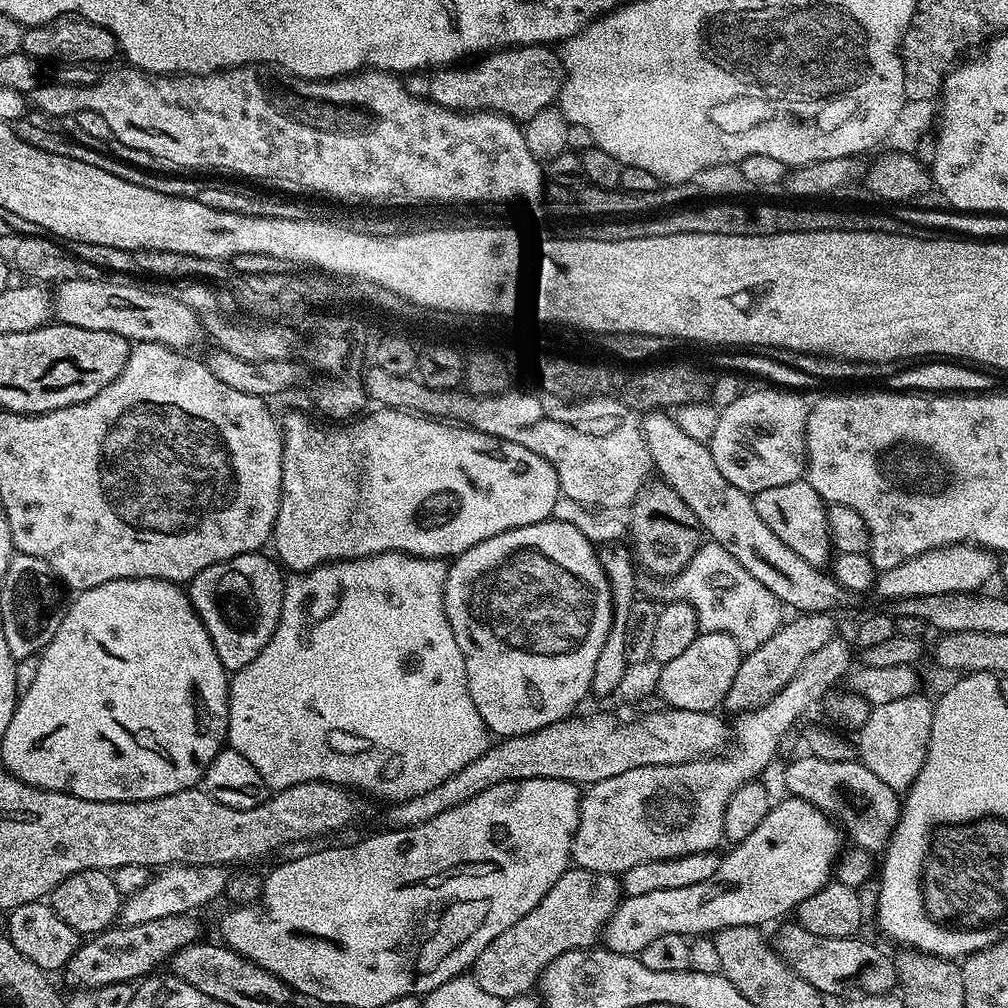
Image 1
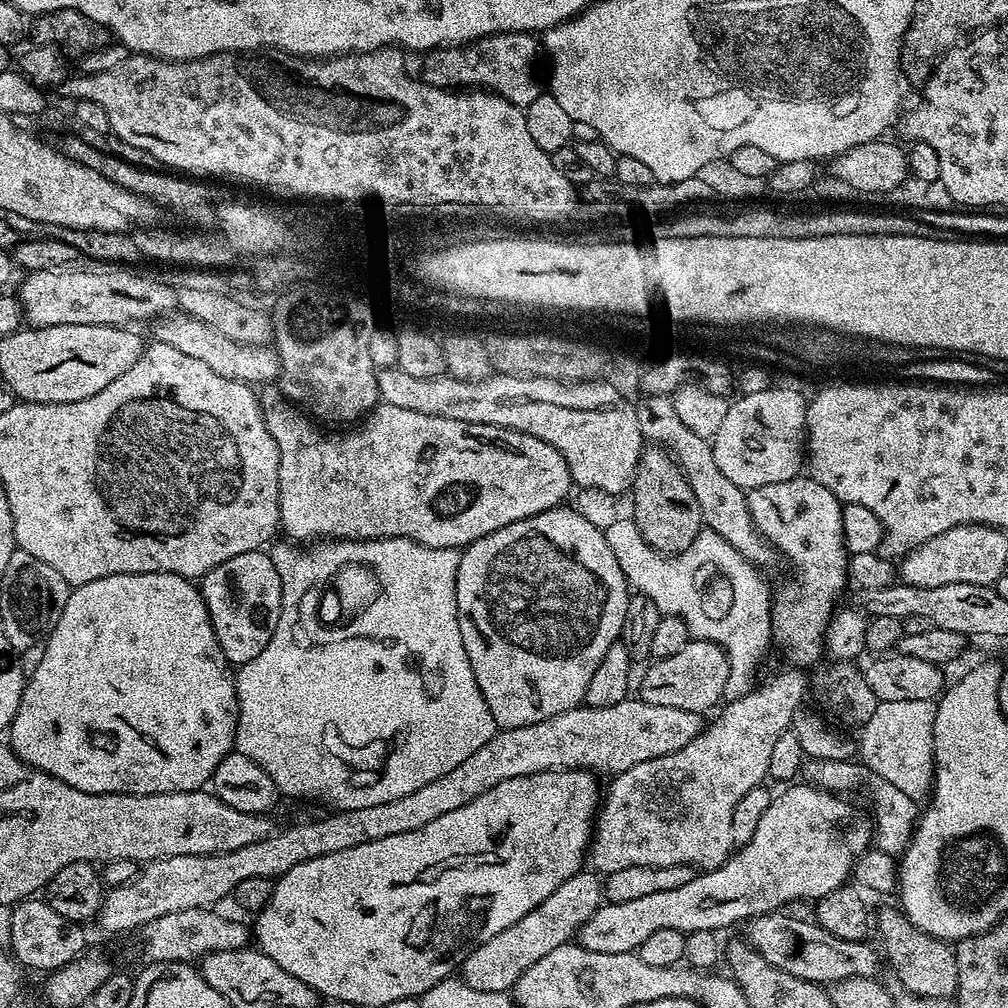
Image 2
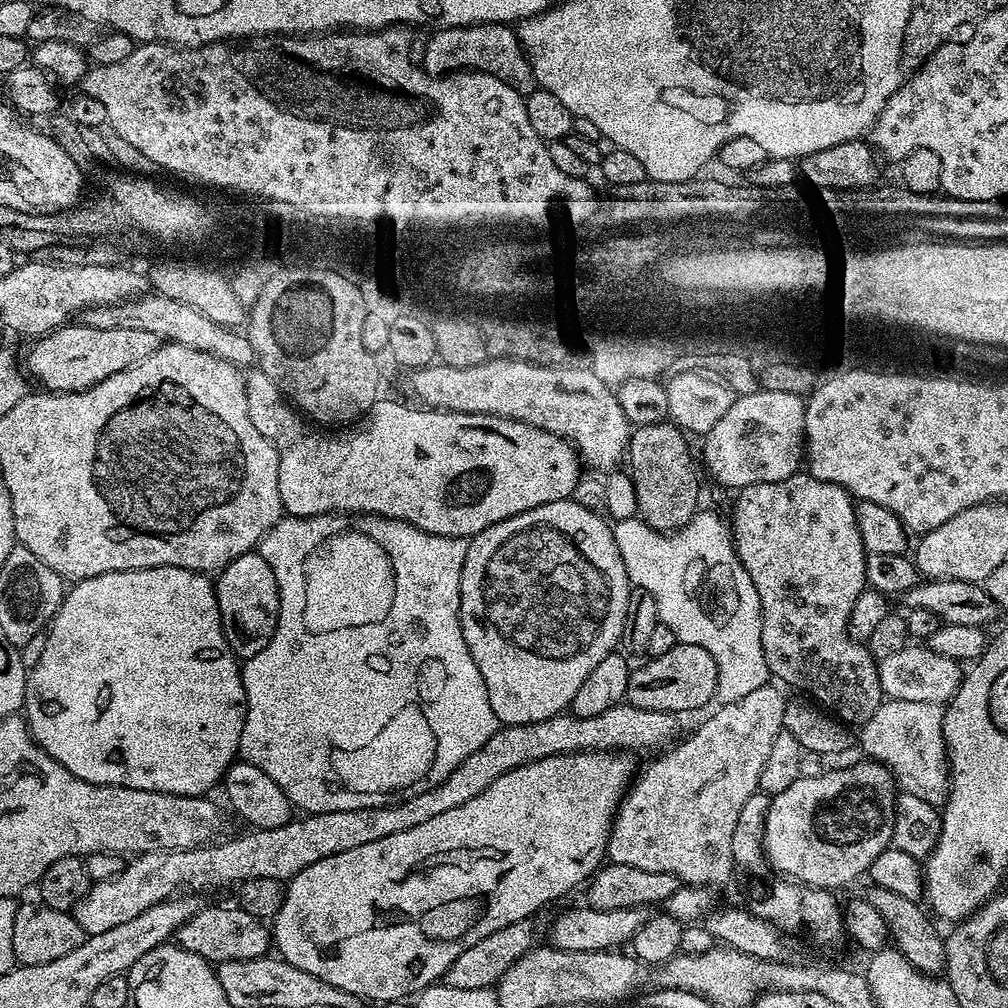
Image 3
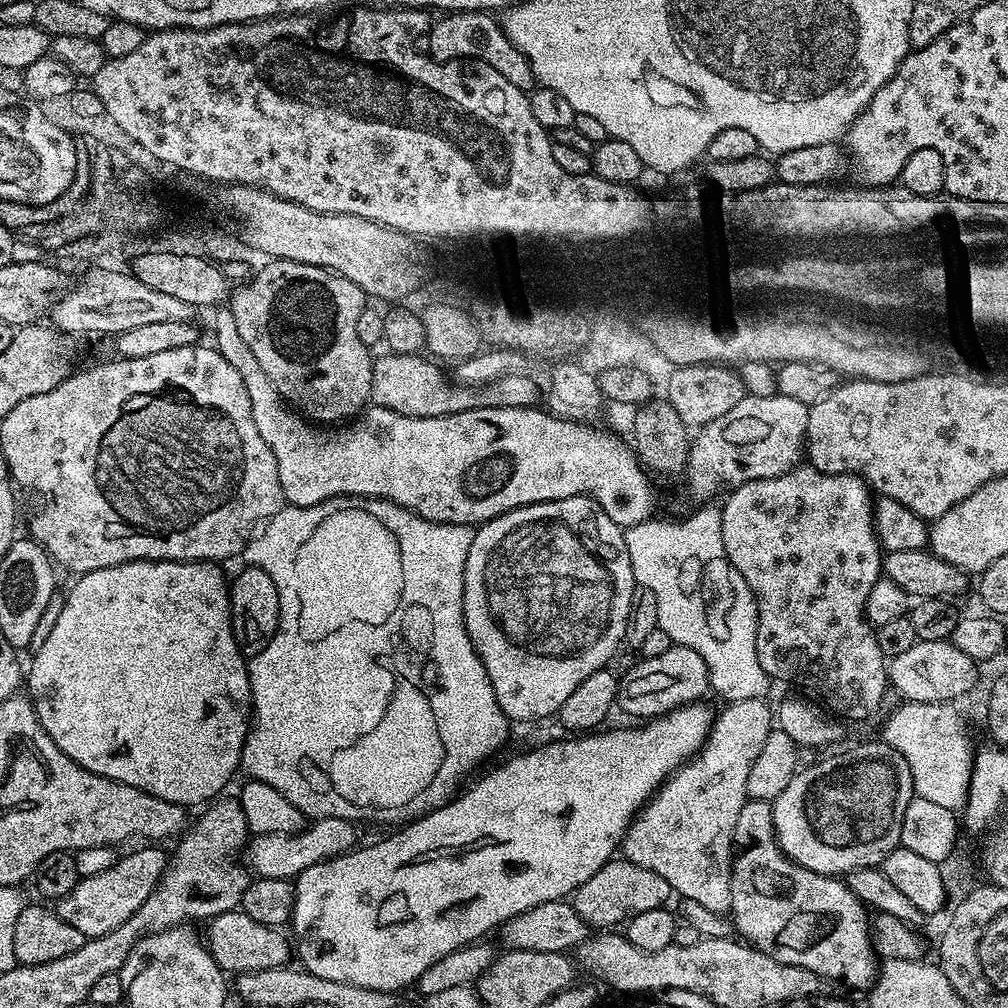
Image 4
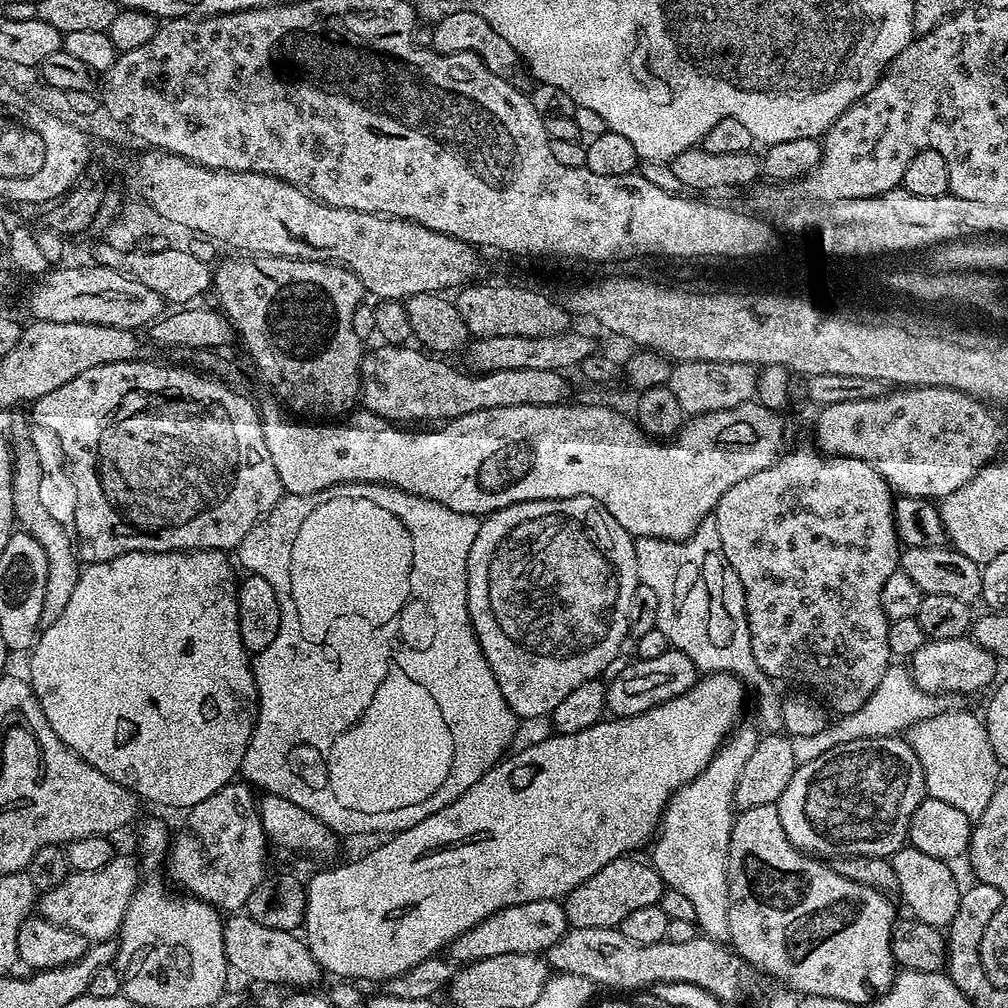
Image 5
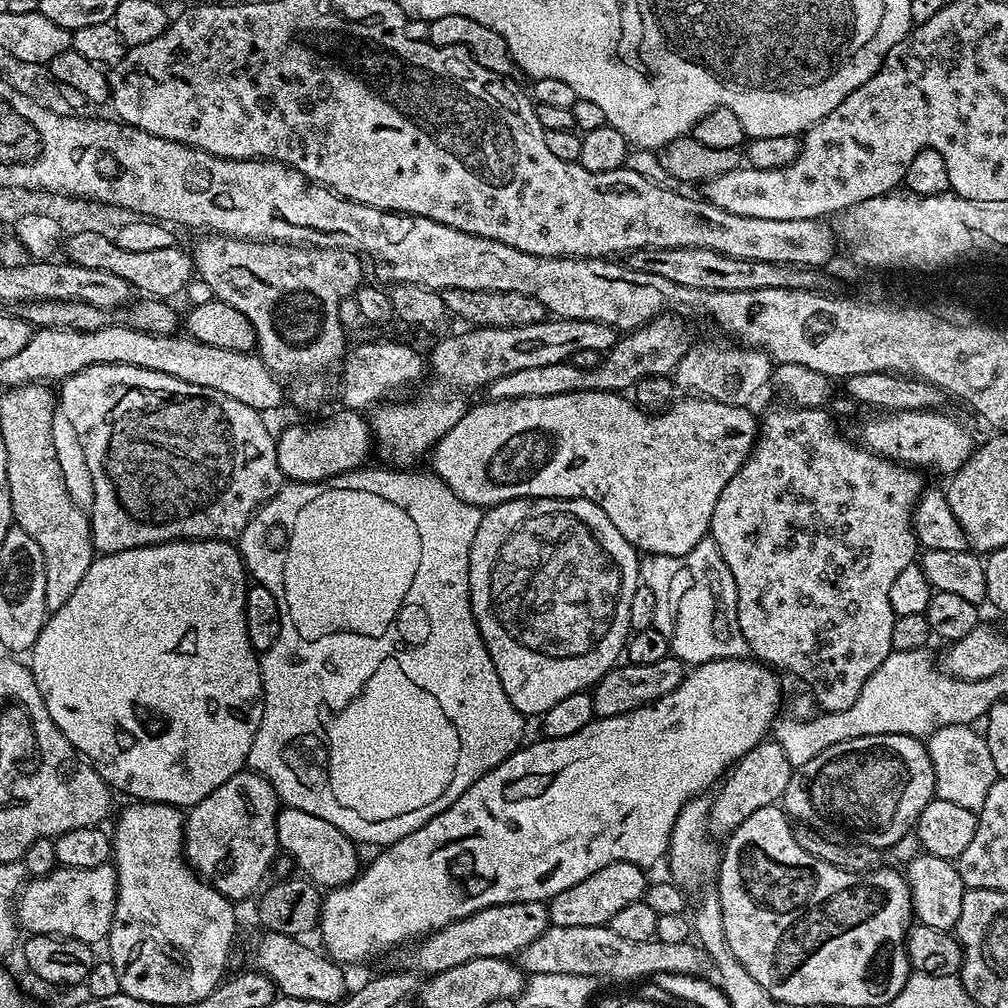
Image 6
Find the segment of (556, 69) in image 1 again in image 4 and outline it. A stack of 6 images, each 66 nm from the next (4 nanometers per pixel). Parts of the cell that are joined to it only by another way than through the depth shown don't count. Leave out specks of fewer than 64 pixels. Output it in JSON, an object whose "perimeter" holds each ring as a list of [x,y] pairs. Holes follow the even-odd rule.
{"perimeter":[[[449,12],[441,15],[439,19],[440,21],[433,28],[431,25],[426,32],[426,52],[432,59],[439,64],[451,60],[481,60],[494,66],[494,70],[498,70],[498,74],[502,74],[506,82],[514,82],[514,86],[518,86],[523,92],[533,91],[534,77],[530,62],[510,42],[501,21],[495,15],[486,12]]]}

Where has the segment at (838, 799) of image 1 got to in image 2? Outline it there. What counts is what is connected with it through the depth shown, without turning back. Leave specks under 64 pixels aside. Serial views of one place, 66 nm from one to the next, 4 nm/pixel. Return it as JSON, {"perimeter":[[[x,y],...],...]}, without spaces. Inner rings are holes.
{"perimeter":[[[808,760],[802,769],[802,776],[807,783],[815,784],[818,788],[825,788],[845,798],[865,796],[872,803],[871,819],[874,821],[874,844],[883,852],[899,857],[908,847],[912,839],[912,831],[916,828],[918,819],[918,804],[910,795],[904,794],[896,786],[892,786],[886,779],[870,771],[866,765],[850,760]]]}

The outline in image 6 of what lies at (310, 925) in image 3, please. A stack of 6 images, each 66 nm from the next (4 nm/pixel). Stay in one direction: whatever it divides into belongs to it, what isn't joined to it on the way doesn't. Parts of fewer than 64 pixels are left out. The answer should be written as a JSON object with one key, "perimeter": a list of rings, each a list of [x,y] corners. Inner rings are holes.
{"perimeter":[[[755,658],[715,660],[697,664],[685,675],[680,685],[670,690],[670,694],[655,700],[653,704],[635,708],[626,714],[593,718],[589,724],[582,726],[582,730],[578,730],[578,734],[569,734],[567,738],[540,738],[537,744],[525,743],[514,754],[510,754],[506,762],[502,762],[494,770],[482,773],[478,782],[474,782],[474,786],[466,790],[466,794],[454,800],[449,808],[442,810],[442,814],[430,818],[426,826],[418,826],[414,834],[406,834],[406,838],[381,847],[377,851],[380,853],[369,864],[367,861],[362,871],[349,884],[329,888],[323,893],[318,925],[318,932],[324,935],[323,951],[341,966],[360,964],[371,956],[380,956],[383,952],[390,951],[395,944],[407,945],[409,942],[415,942],[429,936],[433,930],[450,922],[458,922],[483,908],[510,902],[550,901],[562,894],[562,890],[578,886],[578,882],[602,870],[602,866],[610,866],[610,862],[630,862],[642,869],[651,869],[651,864],[656,864],[659,860],[661,863],[667,857],[674,822],[678,822],[678,814],[682,814],[685,806],[692,800],[703,797],[704,791],[716,779],[719,781],[736,761],[742,759],[750,750],[754,750],[754,746],[761,744],[769,735],[778,716],[776,711],[782,708],[779,678],[781,679],[767,664]]]}

